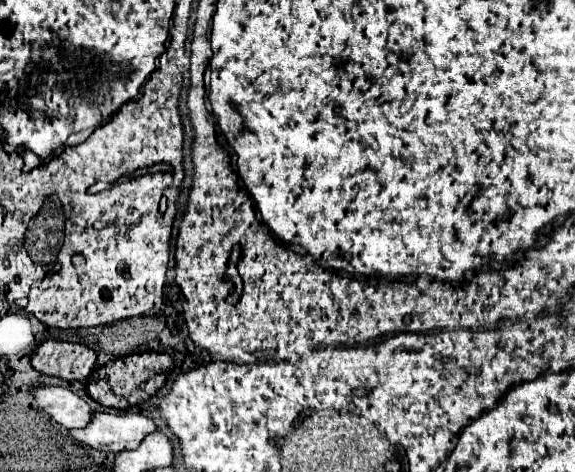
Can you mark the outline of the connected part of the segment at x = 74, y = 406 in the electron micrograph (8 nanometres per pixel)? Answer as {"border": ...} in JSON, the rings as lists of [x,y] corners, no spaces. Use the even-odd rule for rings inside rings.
{"border":[[[61,386],[31,388],[37,406],[63,428],[85,428],[91,418],[91,408],[83,398]]]}

